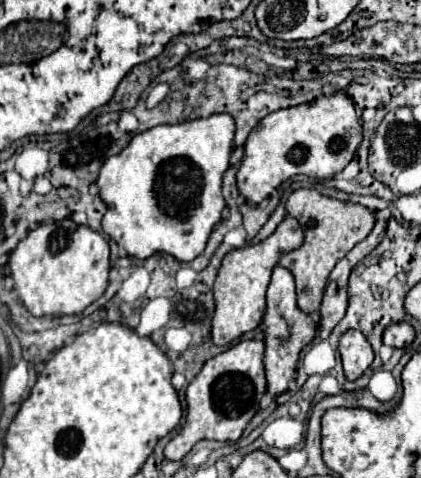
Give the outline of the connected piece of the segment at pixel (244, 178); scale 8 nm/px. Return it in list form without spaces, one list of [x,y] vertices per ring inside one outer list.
[[[343,91],[319,97],[311,103],[275,111],[261,119],[245,143],[245,157],[237,171],[237,187],[251,203],[261,203],[289,177],[303,173],[315,179],[331,179],[353,159],[363,139],[361,123],[349,95]]]

